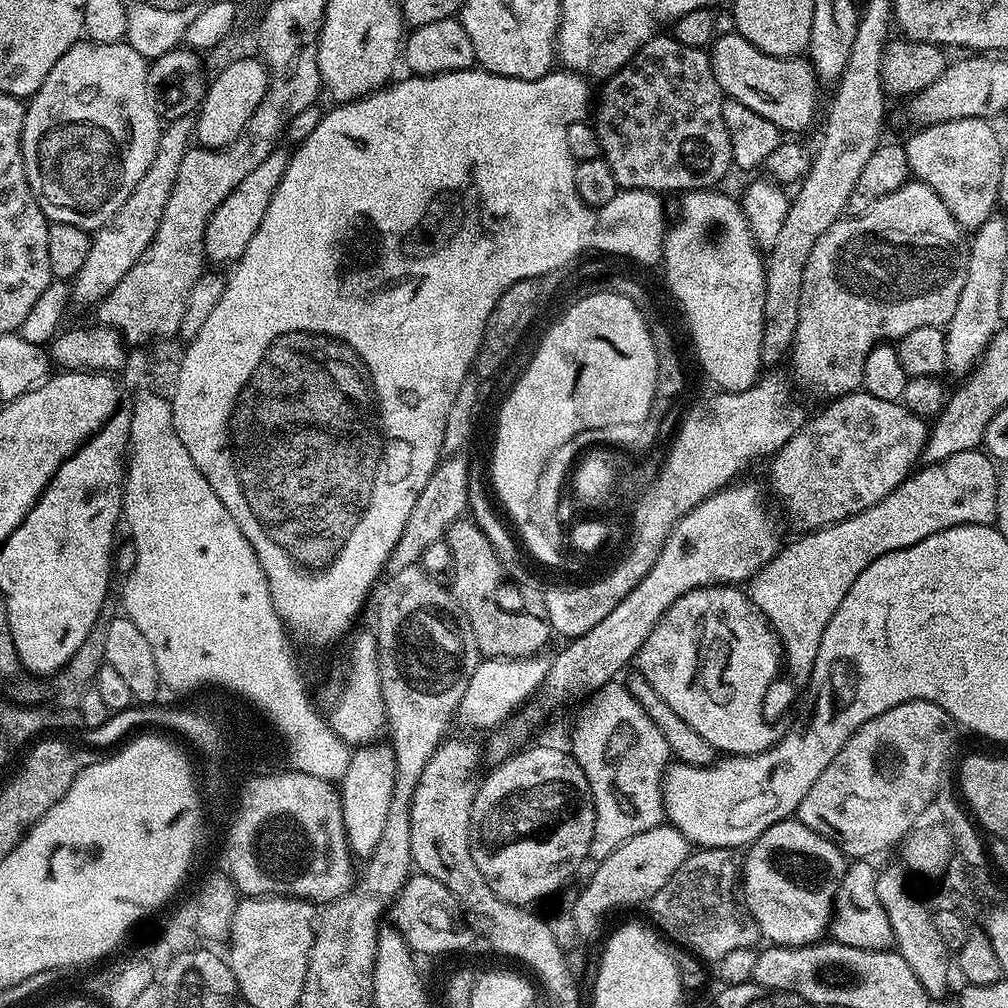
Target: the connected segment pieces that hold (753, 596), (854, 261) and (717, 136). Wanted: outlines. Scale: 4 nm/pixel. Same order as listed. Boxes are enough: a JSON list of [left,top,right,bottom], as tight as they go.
[[746,452,999,681],[790,178,969,398],[566,34,732,191]]

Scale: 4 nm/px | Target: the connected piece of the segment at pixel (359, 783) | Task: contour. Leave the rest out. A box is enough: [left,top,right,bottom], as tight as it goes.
[338,742,396,858]

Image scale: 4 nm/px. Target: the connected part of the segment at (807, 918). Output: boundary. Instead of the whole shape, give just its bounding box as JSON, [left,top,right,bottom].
[742,818,846,948]

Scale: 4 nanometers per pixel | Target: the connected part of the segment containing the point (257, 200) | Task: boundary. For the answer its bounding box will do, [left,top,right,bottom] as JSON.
[204,151,288,265]

